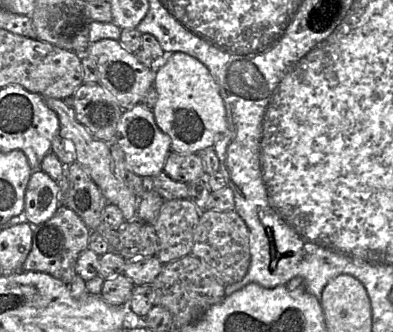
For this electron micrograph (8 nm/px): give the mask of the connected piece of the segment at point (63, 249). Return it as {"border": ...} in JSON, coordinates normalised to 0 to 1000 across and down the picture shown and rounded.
{"border":[[[160,617],[145,627],[125,663],[81,681],[81,693],[81,744],[53,816],[117,822],[168,858],[178,858],[196,831],[196,780],[206,759],[224,747],[226,711],[234,696],[191,639]]]}

